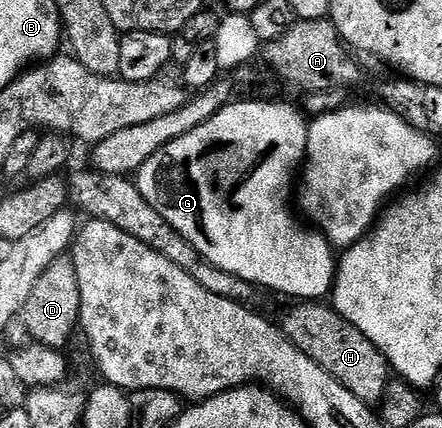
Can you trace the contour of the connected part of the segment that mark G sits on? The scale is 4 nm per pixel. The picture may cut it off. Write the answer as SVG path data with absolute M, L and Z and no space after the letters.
M233 100L202 127L194 127L190 135L166 143L158 155L141 167L134 180L146 203L214 267L251 281L261 290L273 289L307 303L331 294L338 257L323 233L313 231L307 224L299 225L297 214L288 210L288 200L294 197L294 182L308 156L309 122L297 106L296 109L280 101Z

